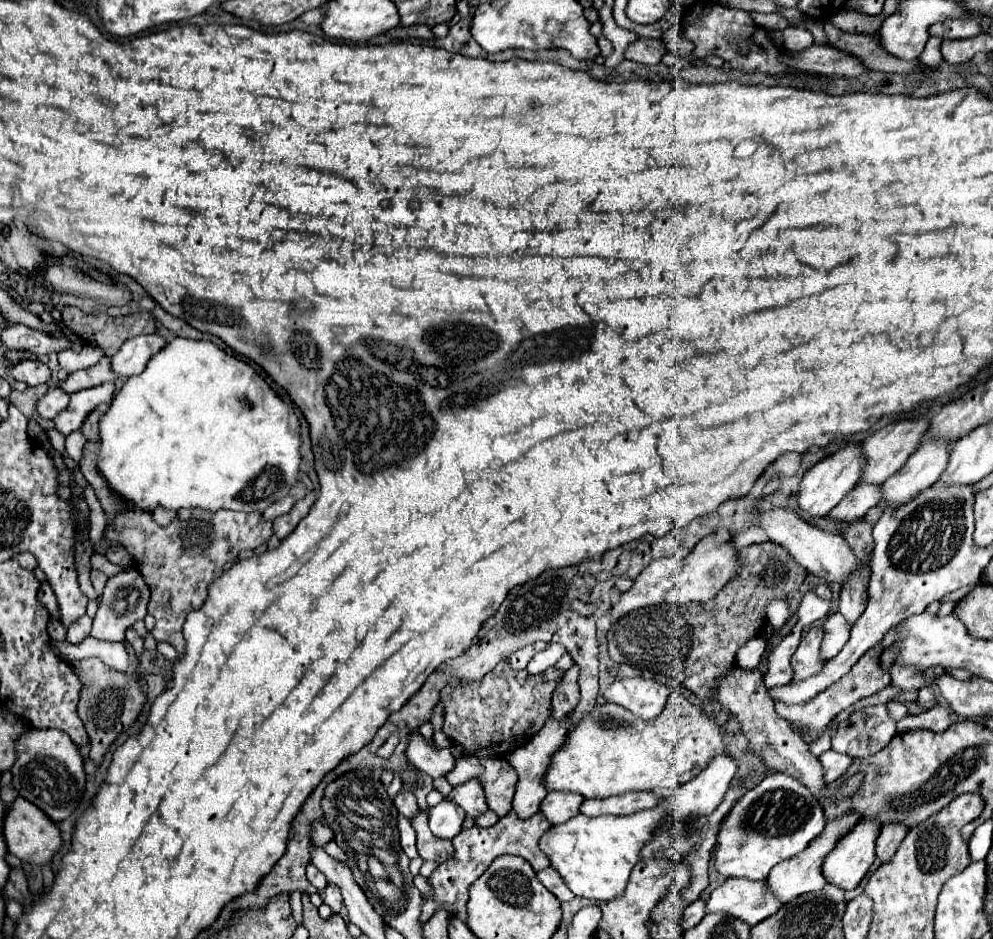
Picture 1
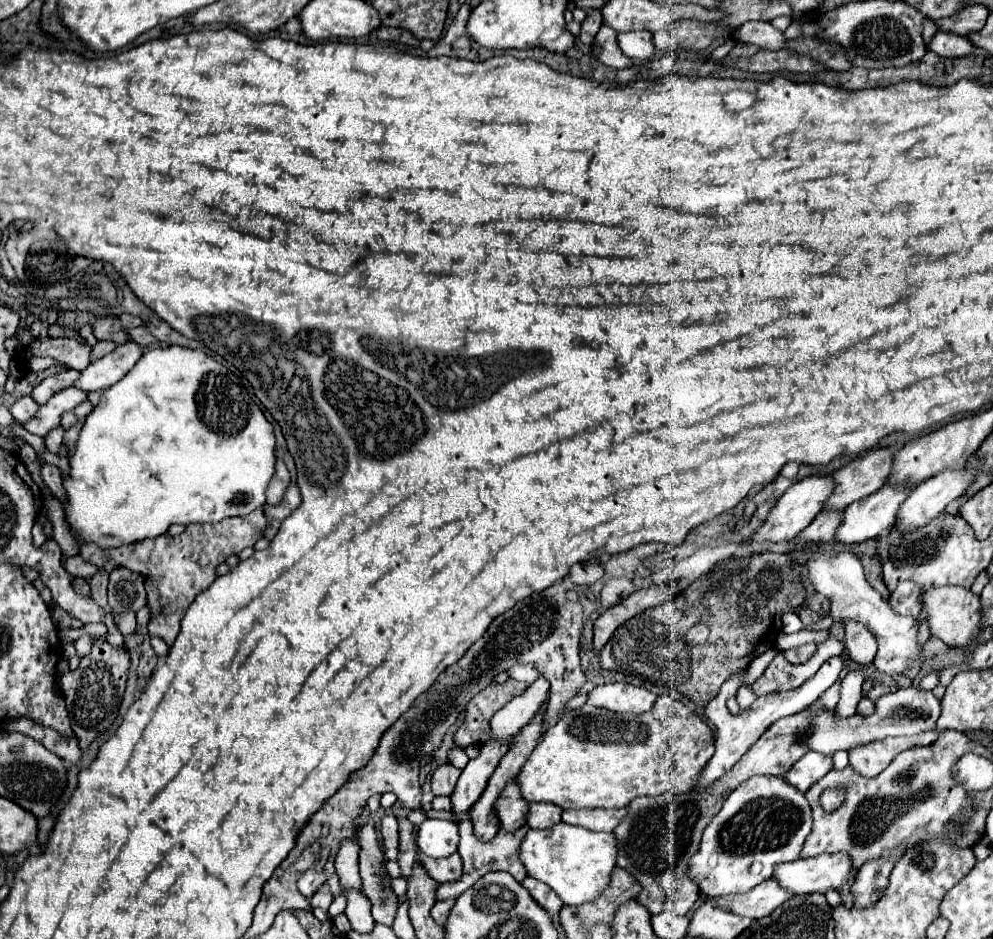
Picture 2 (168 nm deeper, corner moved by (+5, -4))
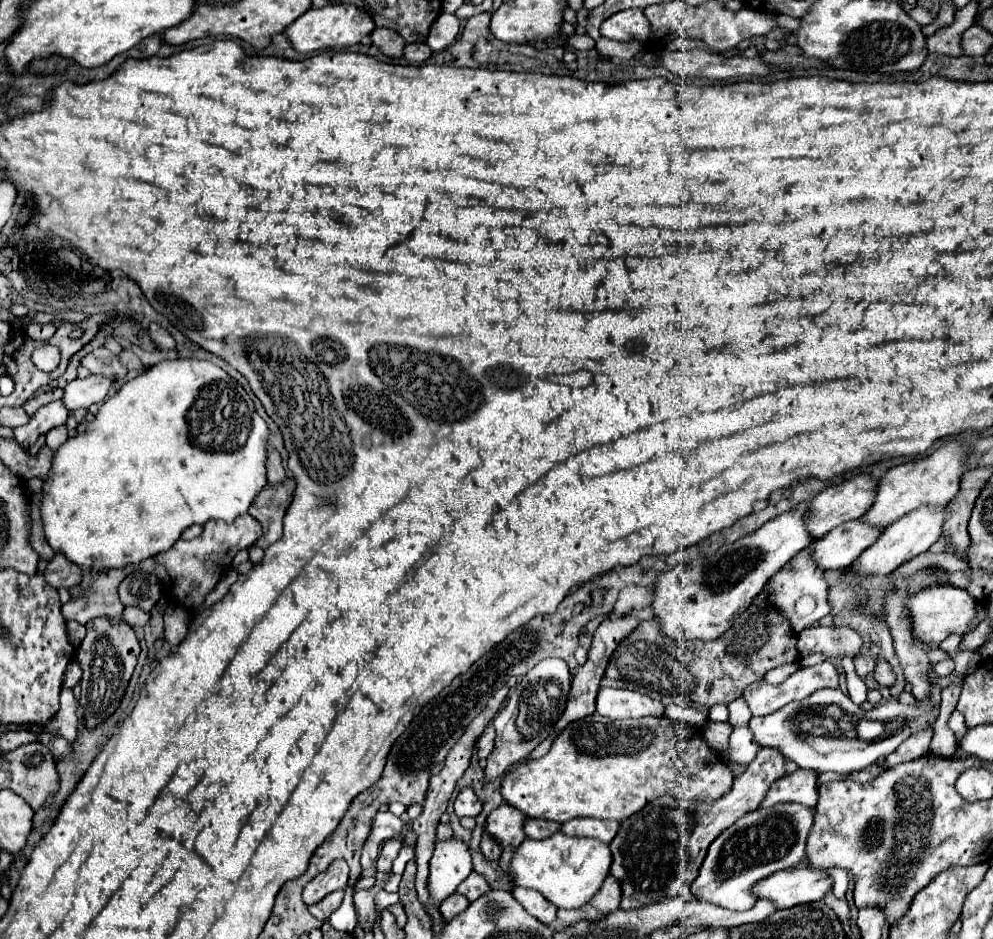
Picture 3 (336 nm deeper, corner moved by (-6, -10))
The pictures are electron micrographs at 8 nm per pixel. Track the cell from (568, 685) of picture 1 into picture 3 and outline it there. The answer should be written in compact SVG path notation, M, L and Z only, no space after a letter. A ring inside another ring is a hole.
M486 833L482 835L480 851L482 851L482 855L484 855L488 861L498 861L498 859L500 859L500 853L502 853L500 845L498 845L492 837L486 837Z

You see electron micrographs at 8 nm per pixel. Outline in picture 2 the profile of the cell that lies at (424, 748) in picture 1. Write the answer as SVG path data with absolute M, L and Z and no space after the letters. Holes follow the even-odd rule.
M449 763L437 765L437 769L431 775L431 791L433 791L433 795L451 795L459 775L461 775L461 771L457 767L449 765Z

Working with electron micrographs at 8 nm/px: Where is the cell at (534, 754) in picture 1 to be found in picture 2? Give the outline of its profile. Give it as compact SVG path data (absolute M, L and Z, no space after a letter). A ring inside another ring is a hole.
M513 783L513 787L505 787L495 803L495 811L499 817L499 823L505 831L515 831L525 823L525 815L529 809L529 803L525 803L523 795L519 793L519 785Z

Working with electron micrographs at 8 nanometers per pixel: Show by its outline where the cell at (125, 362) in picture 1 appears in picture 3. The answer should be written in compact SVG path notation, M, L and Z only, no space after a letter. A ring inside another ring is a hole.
M90 375L86 379L74 379L64 387L62 403L70 411L76 411L80 407L88 409L92 403L104 401L112 385L114 383L110 379L100 377L100 375Z

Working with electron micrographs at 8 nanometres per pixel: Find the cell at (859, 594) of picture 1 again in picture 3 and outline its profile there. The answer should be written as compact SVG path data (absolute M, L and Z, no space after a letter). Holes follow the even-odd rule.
M884 659L878 661L876 671L874 671L874 679L876 679L882 687L892 687L892 685L896 685L896 677L894 677L894 673L892 673L892 667L890 667Z

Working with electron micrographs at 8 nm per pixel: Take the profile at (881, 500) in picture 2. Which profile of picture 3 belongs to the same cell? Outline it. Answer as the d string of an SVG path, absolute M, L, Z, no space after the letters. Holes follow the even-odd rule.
M854 519L828 531L822 539L812 541L806 549L816 567L824 571L838 571L846 569L868 545L872 545L880 537L880 531L882 529L868 527Z

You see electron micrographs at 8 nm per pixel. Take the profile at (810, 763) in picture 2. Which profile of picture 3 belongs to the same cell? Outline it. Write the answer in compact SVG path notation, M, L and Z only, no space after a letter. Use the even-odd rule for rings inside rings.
M798 769L794 775L774 781L760 807L778 805L778 803L800 803L806 807L816 807L818 801L816 781L818 775L814 771Z

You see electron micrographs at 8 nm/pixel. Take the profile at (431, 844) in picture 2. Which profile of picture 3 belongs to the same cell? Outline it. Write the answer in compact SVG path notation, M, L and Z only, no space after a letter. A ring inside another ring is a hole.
M452 837L436 843L428 875L428 891L432 907L440 907L440 903L446 897L450 897L470 873L472 873L472 857L464 841Z

